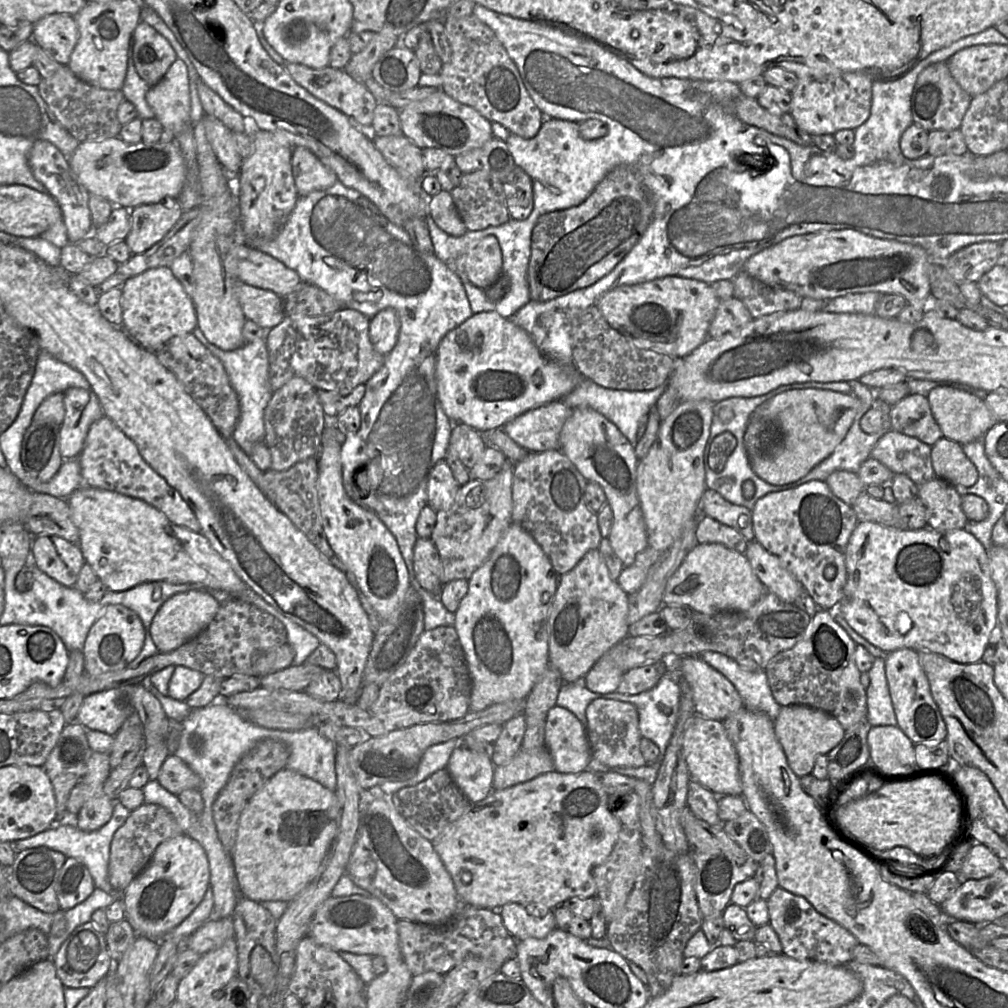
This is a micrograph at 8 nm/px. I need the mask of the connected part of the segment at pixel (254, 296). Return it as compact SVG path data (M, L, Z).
M236 281L235 294L246 319L261 328L272 329L285 317L282 297L270 290Z

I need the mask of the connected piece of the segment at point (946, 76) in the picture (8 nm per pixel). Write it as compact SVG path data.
M946 62L932 64L919 74L914 86L911 97L913 123L927 131L959 129L971 100L952 77Z

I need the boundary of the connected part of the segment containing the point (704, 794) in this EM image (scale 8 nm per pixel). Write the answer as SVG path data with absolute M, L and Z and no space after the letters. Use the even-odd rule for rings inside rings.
M694 780L688 787L686 806L695 816L713 826L722 826L723 822L718 816L717 796L709 789Z

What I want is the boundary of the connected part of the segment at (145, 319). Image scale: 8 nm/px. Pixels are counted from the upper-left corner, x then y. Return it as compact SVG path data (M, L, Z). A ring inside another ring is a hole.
M157 267L133 277L121 286L122 325L126 333L146 350L156 353L171 338L197 327L192 299L169 267Z

